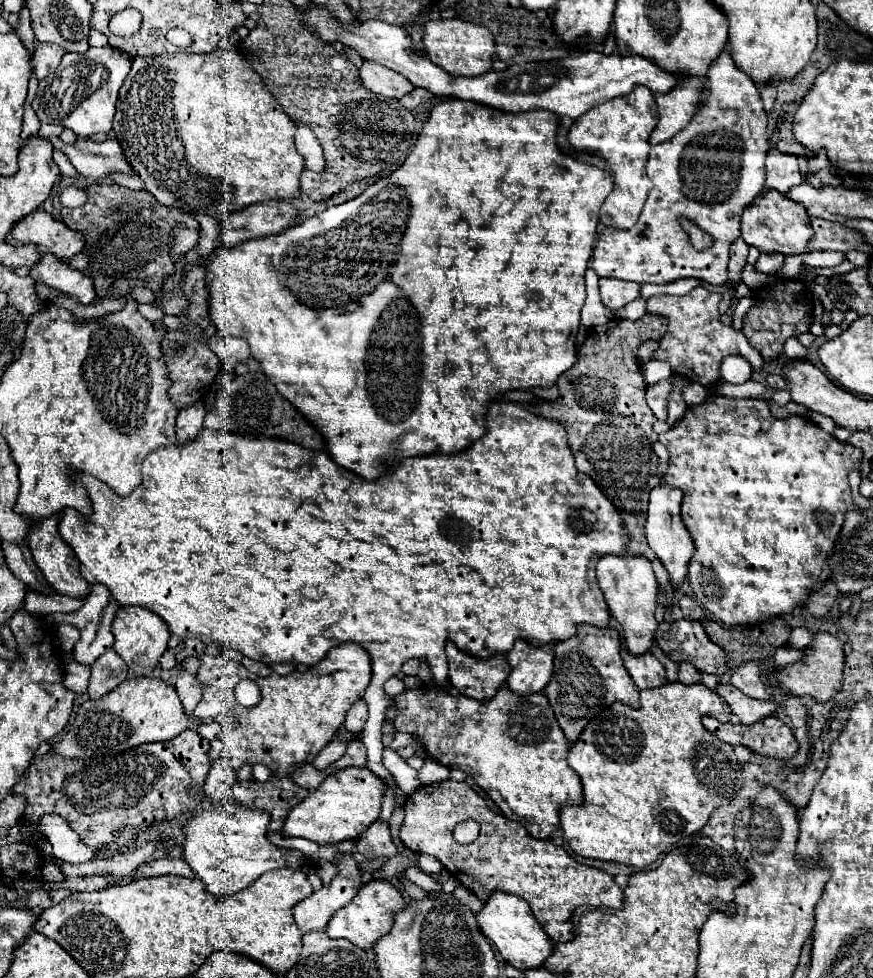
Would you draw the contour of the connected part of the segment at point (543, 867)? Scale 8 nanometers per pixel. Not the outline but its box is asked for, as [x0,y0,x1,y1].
[399,780,623,942]

